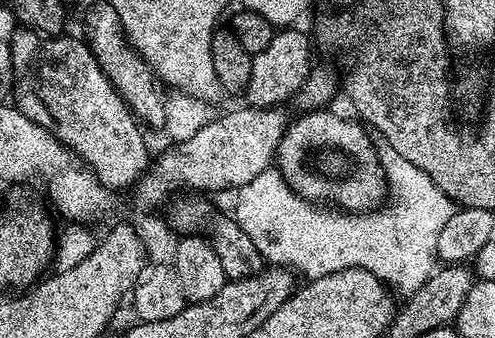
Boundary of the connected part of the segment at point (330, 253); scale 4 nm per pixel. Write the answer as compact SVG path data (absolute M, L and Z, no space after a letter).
M392 150L382 151L380 157L381 163L385 165L385 179L391 199L376 210L334 210L329 206L318 206L314 201L305 200L298 192L294 192L280 171L270 170L236 189L235 218L270 265L292 269L297 274L302 272L309 280L323 278L339 270L362 268L378 276L390 289L412 294L419 290L419 286L423 286L423 282L432 278L438 267L439 234L450 221L455 205L451 197L443 194L443 190L439 190L439 186L435 186L435 182L431 182L431 178L423 174L419 166L415 166L415 162L409 162Z

